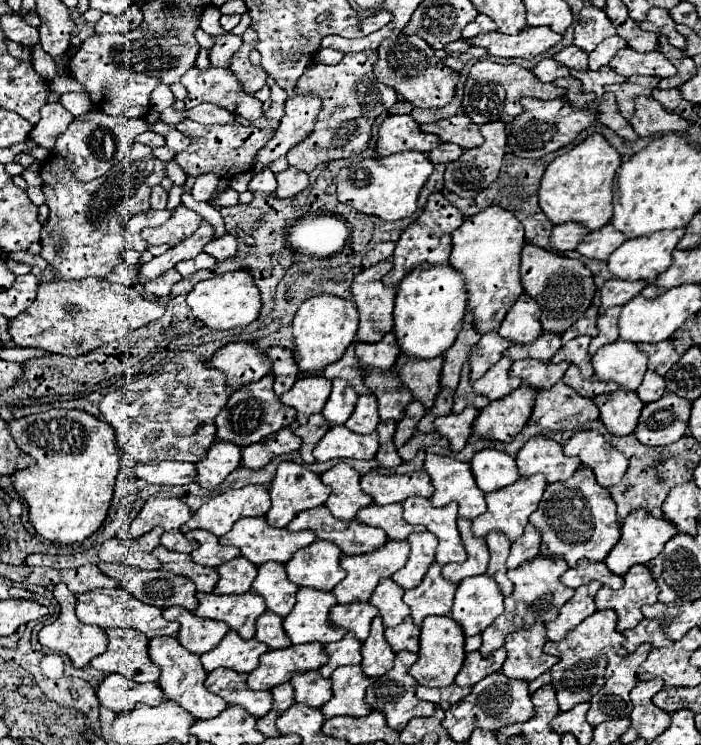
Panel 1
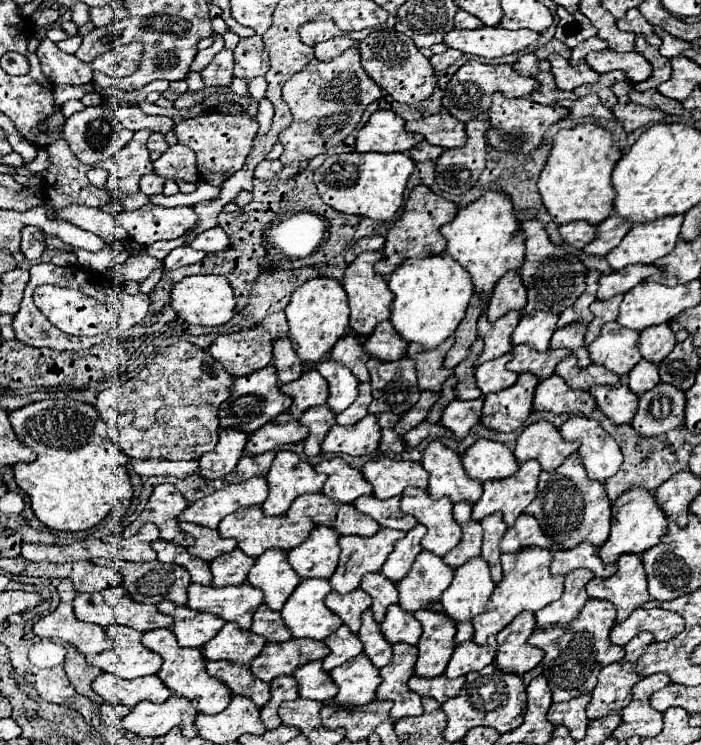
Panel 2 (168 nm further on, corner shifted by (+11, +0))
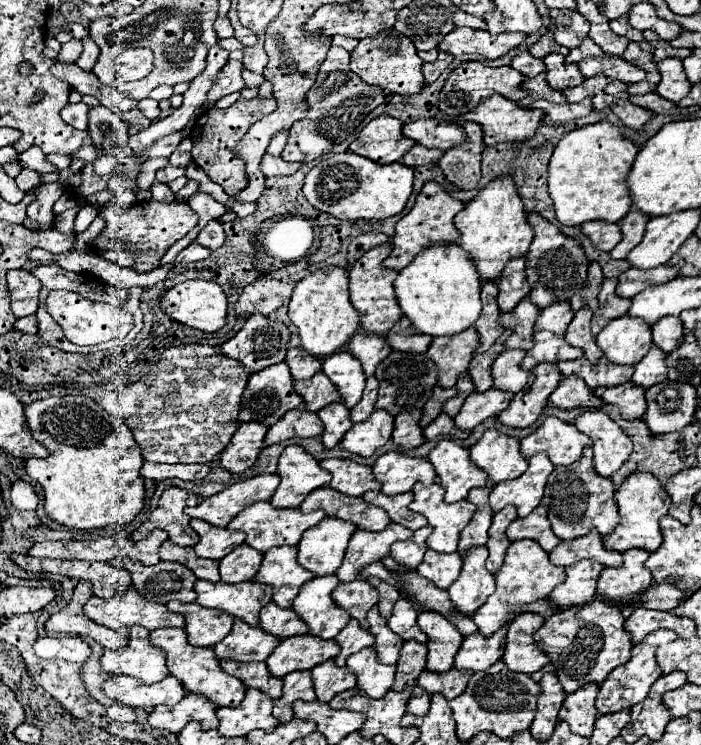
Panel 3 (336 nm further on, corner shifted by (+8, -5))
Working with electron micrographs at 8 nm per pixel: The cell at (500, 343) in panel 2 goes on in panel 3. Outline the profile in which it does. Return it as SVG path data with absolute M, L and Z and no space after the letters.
M523 298L511 312L501 314L499 322L505 330L511 332L511 336L505 342L505 350L519 348L519 350L529 350L533 344L533 324L539 314L539 308L531 304L529 298Z

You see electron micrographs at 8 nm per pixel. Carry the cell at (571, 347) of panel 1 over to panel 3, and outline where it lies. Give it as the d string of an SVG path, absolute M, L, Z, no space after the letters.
M589 308L579 310L579 314L575 314L575 318L571 320L567 332L565 332L565 340L567 344L581 348L585 352L585 358L595 364L601 358L601 352L595 344L595 338L591 336L591 316L593 312Z

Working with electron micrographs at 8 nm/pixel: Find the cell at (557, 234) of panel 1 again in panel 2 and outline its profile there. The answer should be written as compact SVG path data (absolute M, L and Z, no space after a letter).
M574 221L574 223L562 225L560 227L560 235L572 247L584 249L596 237L596 227L590 225L590 223L586 223L586 221Z

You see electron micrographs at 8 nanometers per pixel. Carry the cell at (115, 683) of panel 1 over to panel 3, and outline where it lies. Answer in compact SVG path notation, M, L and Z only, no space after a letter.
M111 676L103 684L103 692L115 702L131 708L143 708L145 712L157 704L171 708L185 696L185 688L173 676L155 684L139 684L139 680L131 680L129 676Z

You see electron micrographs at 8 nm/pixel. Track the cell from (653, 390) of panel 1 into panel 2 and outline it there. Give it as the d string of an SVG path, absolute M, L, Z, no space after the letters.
M642 359L630 373L628 373L628 385L636 395L646 393L648 389L652 389L654 385L660 383L660 375L658 375L658 365L648 363L646 359Z

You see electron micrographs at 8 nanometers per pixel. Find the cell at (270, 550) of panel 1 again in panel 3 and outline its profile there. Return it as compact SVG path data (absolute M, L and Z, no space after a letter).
M255 502L249 508L241 510L229 524L229 530L241 530L247 534L245 544L249 544L251 548L259 550L261 554L265 554L267 550L271 550L273 546L297 546L303 532L309 530L311 526L319 524L325 518L323 510L315 510L311 514L301 514L297 508L273 508L269 502Z

